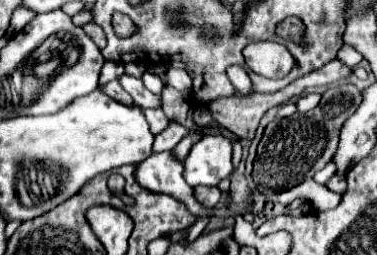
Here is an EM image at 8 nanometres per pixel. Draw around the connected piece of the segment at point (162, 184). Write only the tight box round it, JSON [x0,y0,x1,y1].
[136,151,208,215]

